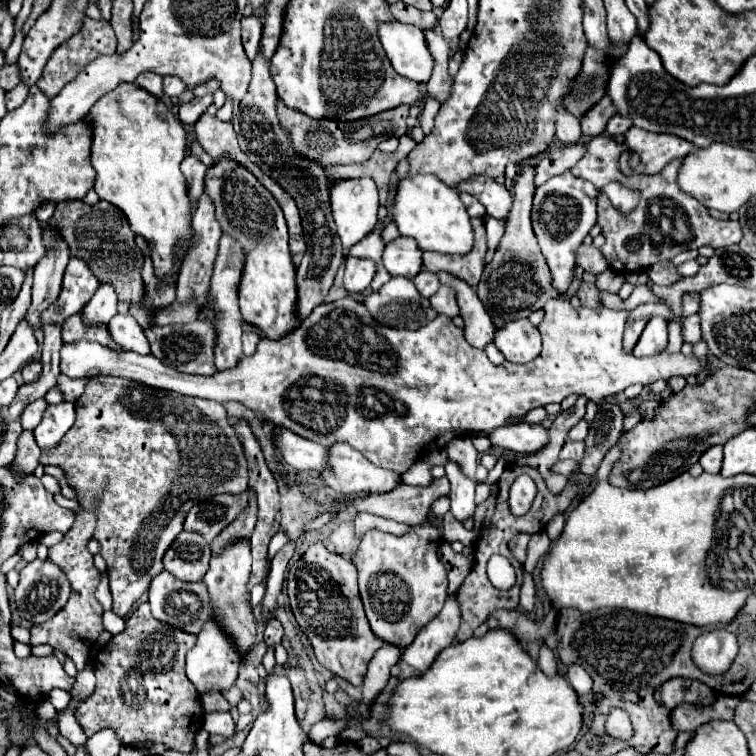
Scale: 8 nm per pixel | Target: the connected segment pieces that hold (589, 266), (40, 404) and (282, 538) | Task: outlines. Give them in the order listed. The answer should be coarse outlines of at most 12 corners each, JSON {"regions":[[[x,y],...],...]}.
{"regions":[[[582,244],[576,264],[586,272],[602,274],[608,268],[598,248]],[[46,400],[28,404],[22,428],[34,430],[42,420]],[[278,532],[270,540],[268,562],[276,556],[276,552],[288,544],[290,540],[286,534]]]}

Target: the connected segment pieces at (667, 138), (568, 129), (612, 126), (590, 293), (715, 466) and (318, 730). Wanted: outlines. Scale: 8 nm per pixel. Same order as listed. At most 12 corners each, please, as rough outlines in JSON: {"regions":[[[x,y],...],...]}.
{"regions":[[[636,126],[626,144],[640,154],[638,168],[656,174],[694,146],[674,134],[656,134]],[[558,108],[555,136],[563,144],[578,143],[580,120]],[[622,114],[608,122],[606,132],[610,136],[624,134],[632,120]],[[582,282],[576,296],[582,306],[598,308],[596,284]],[[712,446],[700,458],[704,472],[720,474],[722,446]],[[322,720],[312,726],[310,736],[314,740],[324,740],[338,736],[348,722]]]}

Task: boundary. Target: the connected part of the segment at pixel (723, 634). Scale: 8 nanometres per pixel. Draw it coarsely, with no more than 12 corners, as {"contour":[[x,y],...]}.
{"contour":[[700,634],[692,660],[704,674],[724,674],[736,658],[736,636]]}

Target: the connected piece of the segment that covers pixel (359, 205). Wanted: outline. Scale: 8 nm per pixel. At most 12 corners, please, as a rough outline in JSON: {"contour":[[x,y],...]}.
{"contour":[[368,176],[330,188],[344,254],[378,224]]}

